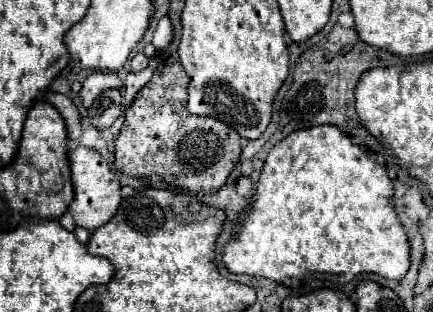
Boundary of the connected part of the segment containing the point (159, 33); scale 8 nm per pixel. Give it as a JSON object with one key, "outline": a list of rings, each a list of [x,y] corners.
{"outline":[[[161,18],[159,24],[157,24],[157,30],[153,34],[153,46],[157,50],[161,50],[161,48],[165,48],[171,42],[171,38],[173,38],[173,26],[171,26],[171,22],[169,22],[169,18]]]}

